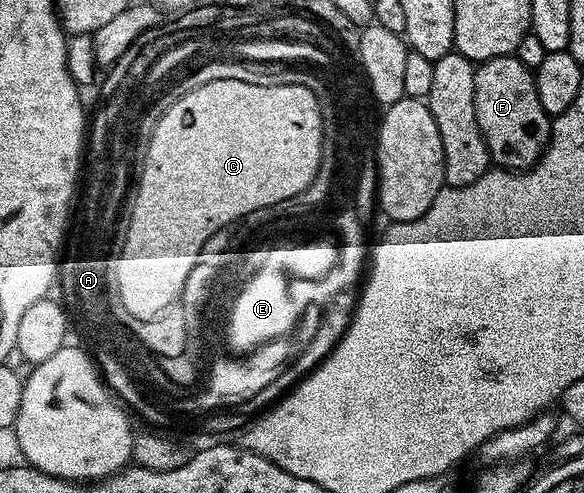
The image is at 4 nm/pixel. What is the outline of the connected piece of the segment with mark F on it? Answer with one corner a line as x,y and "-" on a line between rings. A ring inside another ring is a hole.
505,54
475,69
476,120
486,141
491,163
503,170
528,170
538,163
550,143
551,115
540,108
534,72
516,56

